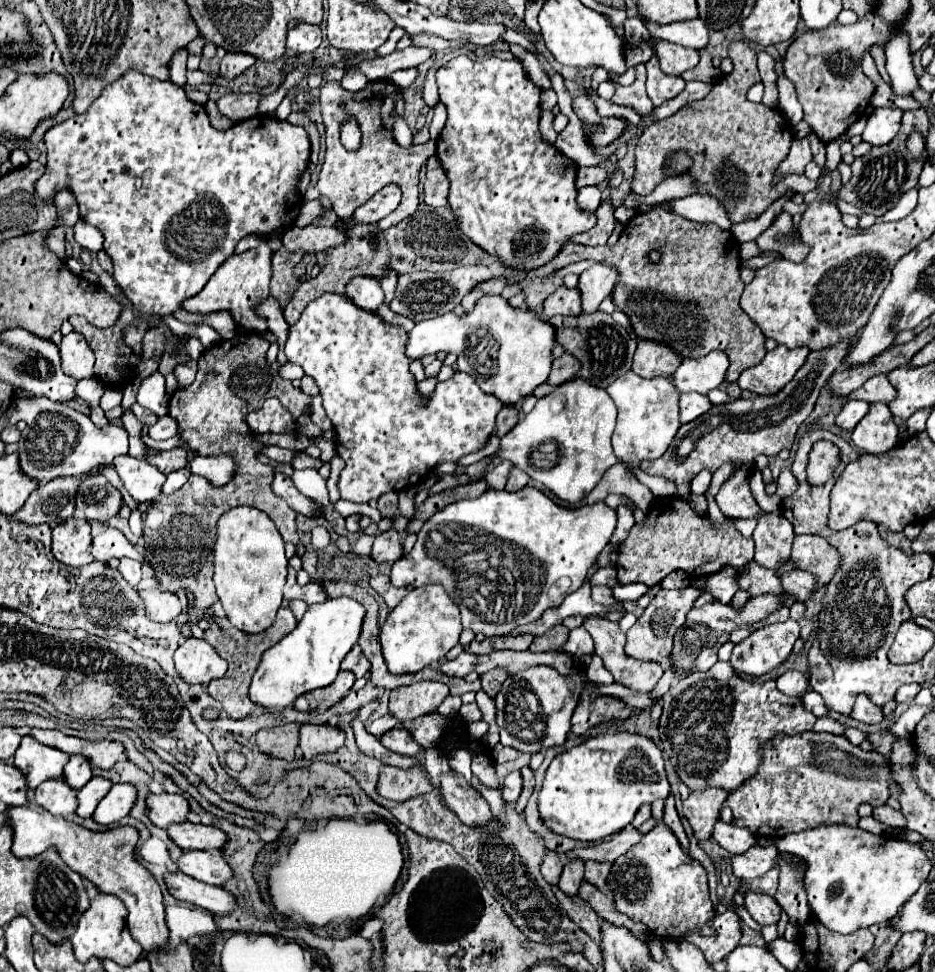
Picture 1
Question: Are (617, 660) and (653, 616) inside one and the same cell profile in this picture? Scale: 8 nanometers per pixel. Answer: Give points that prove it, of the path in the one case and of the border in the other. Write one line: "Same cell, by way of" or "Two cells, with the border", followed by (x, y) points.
Two cells, with the border (625, 634), (627, 642), (625, 643), (624, 652), (629, 657), (644, 662), (658, 663), (665, 669)

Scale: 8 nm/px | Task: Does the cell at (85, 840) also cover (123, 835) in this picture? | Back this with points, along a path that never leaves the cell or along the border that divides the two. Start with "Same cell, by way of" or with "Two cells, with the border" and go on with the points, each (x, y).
Same cell, by way of (104, 844)

